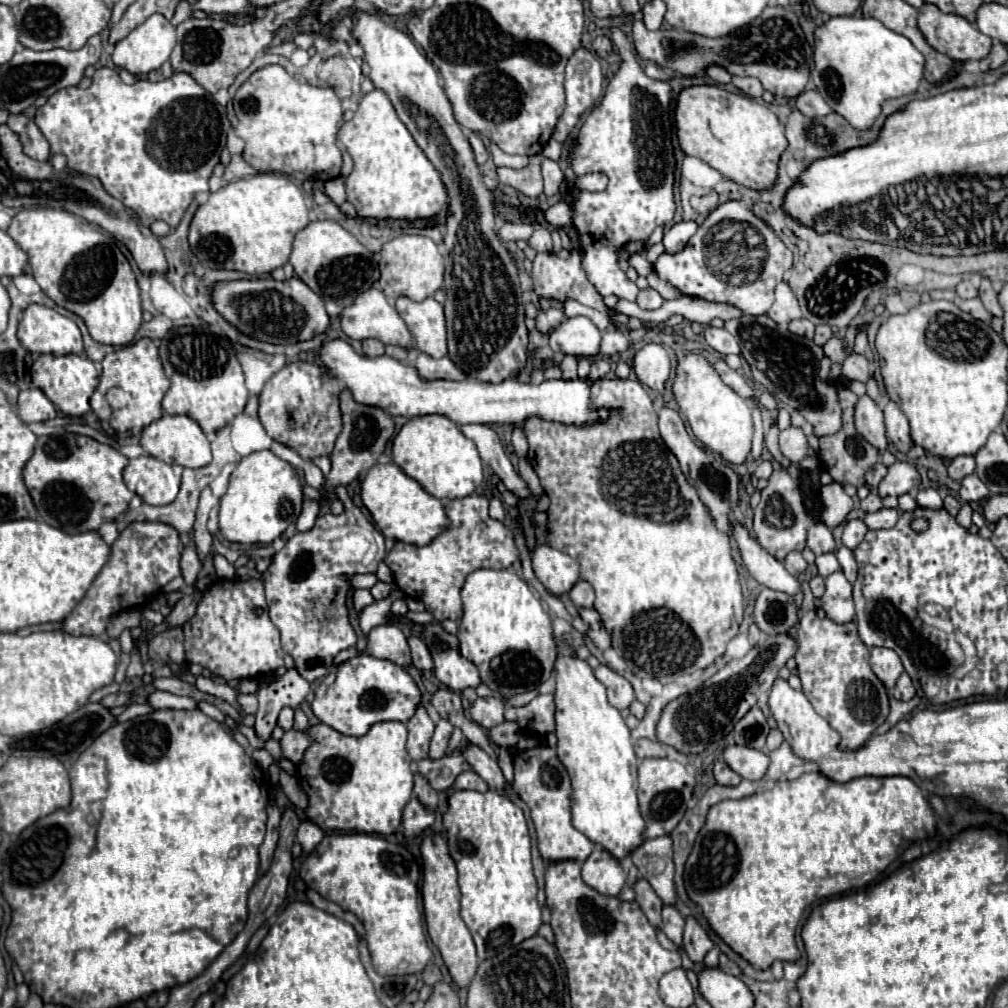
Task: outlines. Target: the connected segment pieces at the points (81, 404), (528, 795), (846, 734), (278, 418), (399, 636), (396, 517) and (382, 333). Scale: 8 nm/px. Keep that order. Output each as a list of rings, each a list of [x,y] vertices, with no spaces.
[[[41,354],[33,366],[31,366],[31,378],[33,384],[37,388],[41,388],[45,392],[45,396],[65,414],[69,416],[83,416],[85,412],[91,410],[89,406],[89,398],[95,390],[95,386],[99,384],[99,368],[93,360],[81,356],[81,354],[65,354],[65,356],[57,356],[57,354]]]
[[[535,746],[515,754],[513,764],[515,764],[513,790],[531,810],[531,818],[535,822],[535,830],[539,838],[539,852],[543,860],[545,862],[585,860],[593,852],[595,844],[585,834],[575,830],[571,824],[571,802],[569,802],[571,782],[555,750],[549,746]]]
[[[815,610],[807,612],[797,630],[797,672],[803,682],[803,694],[839,734],[841,746],[859,748],[889,714],[889,698],[885,686],[869,666],[869,648],[857,632],[857,624],[835,624],[819,618]]]
[[[291,362],[283,366],[279,372],[275,372],[267,384],[263,386],[259,394],[259,422],[263,424],[269,438],[275,442],[293,448],[301,458],[313,460],[317,456],[329,456],[333,452],[335,440],[343,428],[341,422],[341,408],[339,408],[339,394],[341,384],[335,378],[329,378],[323,374],[323,370],[313,362]]]
[[[381,624],[369,632],[367,654],[383,660],[391,660],[403,668],[411,666],[411,650],[405,634],[395,624]]]
[[[375,464],[361,482],[361,500],[371,512],[375,524],[385,538],[395,538],[407,544],[425,546],[443,528],[447,528],[447,516],[441,500],[431,496],[417,480],[407,476],[397,464]]]
[[[369,288],[365,292],[361,292],[351,306],[345,306],[341,312],[341,328],[343,332],[353,338],[353,340],[365,340],[365,338],[377,338],[383,344],[397,344],[397,346],[405,346],[405,348],[413,348],[411,344],[411,334],[407,330],[407,326],[403,324],[401,316],[397,314],[395,308],[389,306],[385,294],[377,288]]]

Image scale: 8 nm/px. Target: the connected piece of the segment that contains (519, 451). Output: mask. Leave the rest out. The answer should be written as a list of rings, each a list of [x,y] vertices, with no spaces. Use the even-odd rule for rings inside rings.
[[[521,428],[513,430],[513,448],[515,448],[517,456],[525,456],[527,454],[527,440],[525,440]]]

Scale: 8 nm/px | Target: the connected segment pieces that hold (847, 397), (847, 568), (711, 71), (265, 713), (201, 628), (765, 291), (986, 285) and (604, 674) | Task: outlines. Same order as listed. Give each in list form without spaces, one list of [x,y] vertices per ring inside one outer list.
[[[845,386],[839,388],[837,394],[839,394],[841,410],[843,410],[843,418],[841,418],[843,424],[841,424],[841,430],[837,430],[835,434],[819,438],[819,444],[821,444],[819,460],[821,460],[823,468],[833,476],[835,482],[861,486],[861,484],[865,484],[865,480],[863,480],[865,472],[879,460],[879,450],[875,446],[871,446],[867,440],[863,440],[863,436],[859,436],[857,430],[855,430],[855,424],[853,424],[853,406],[855,406],[855,402],[859,398],[849,388],[845,388]]]
[[[841,546],[837,552],[835,552],[839,564],[841,564],[841,570],[843,574],[847,576],[847,580],[853,584],[855,578],[857,578],[857,562],[855,562],[855,556],[853,556],[853,550],[849,550],[847,546]]]
[[[711,64],[711,66],[707,66],[707,76],[711,78],[711,80],[715,80],[715,82],[719,82],[719,84],[729,84],[731,82],[731,74],[723,68],[723,66],[717,66],[717,64]]]
[[[295,668],[287,670],[279,682],[263,686],[257,694],[259,710],[255,714],[255,732],[261,740],[271,740],[273,728],[277,726],[277,714],[283,706],[297,708],[309,694],[311,684],[299,676]]]
[[[217,580],[197,606],[195,616],[185,622],[185,652],[187,662],[201,664],[213,674],[229,680],[251,678],[259,674],[269,674],[283,666],[283,648],[279,640],[279,630],[273,626],[263,582],[261,580]]]
[[[743,202],[717,206],[687,246],[677,254],[661,254],[655,262],[659,278],[673,284],[681,294],[709,302],[725,302],[743,314],[765,314],[773,304],[773,290],[791,268],[791,250],[759,220]]]
[[[983,278],[981,286],[979,286],[979,298],[983,300],[987,312],[991,312],[993,316],[999,316],[999,318],[1003,316],[1003,310],[1001,310],[999,302],[997,302],[997,292],[991,288],[991,282],[987,278]]]
[[[601,664],[601,666],[595,670],[595,678],[607,688],[609,704],[615,706],[617,710],[629,708],[629,704],[635,700],[635,694],[633,694],[631,684],[629,684],[623,676],[619,676],[619,674],[613,672],[611,668],[607,668],[605,664]]]

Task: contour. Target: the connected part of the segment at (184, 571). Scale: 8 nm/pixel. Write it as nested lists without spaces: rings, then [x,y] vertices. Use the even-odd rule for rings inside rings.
[[[191,536],[189,544],[185,546],[185,550],[181,554],[181,576],[185,578],[187,586],[195,586],[199,570],[201,570],[201,562],[197,558],[197,552],[195,552],[195,546],[193,546],[193,536]]]

